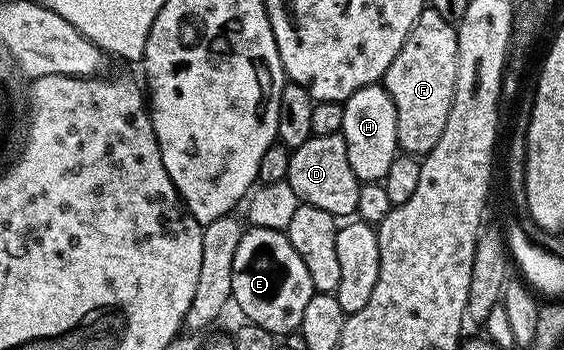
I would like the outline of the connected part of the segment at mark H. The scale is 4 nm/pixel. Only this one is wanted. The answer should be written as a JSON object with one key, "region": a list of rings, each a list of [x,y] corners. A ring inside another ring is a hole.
{"region":[[[373,83],[364,89],[356,89],[342,108],[344,125],[340,133],[344,137],[344,145],[348,145],[348,162],[352,164],[352,173],[356,173],[359,184],[381,183],[392,161],[400,153],[396,137],[396,105],[392,97],[385,86]]]}

